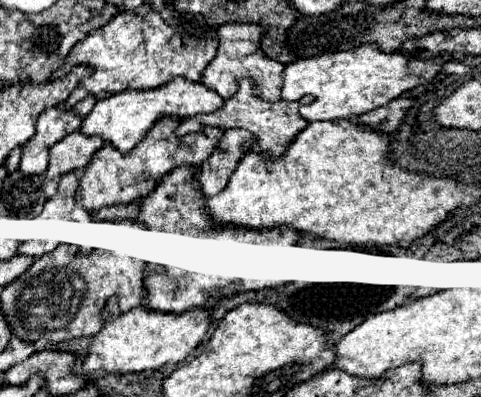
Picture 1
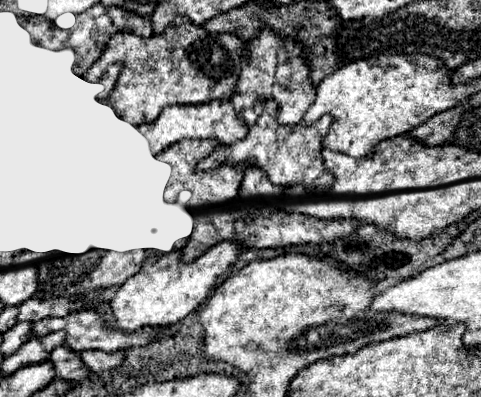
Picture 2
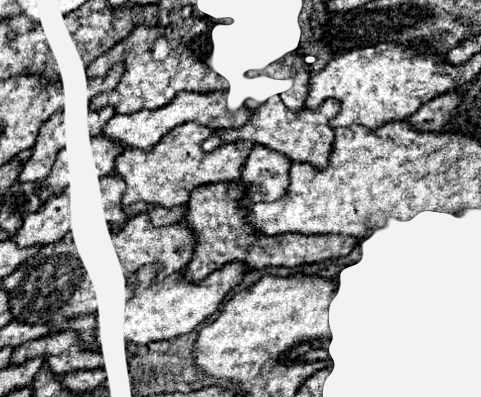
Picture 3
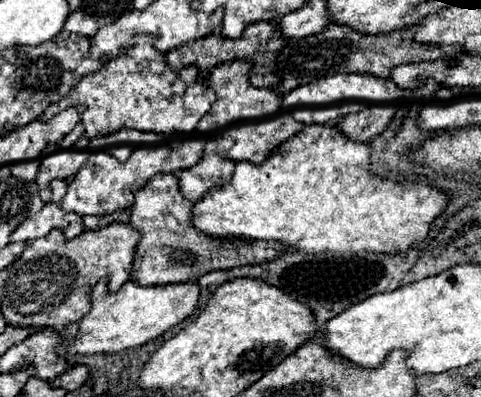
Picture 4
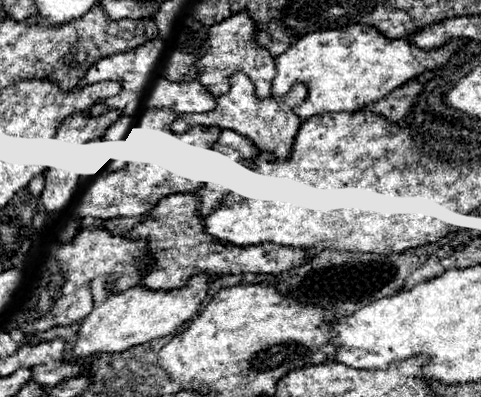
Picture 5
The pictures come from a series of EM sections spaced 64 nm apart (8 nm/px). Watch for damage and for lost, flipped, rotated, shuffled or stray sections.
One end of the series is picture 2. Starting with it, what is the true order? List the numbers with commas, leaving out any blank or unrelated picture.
2, 3, 5, 1, 4

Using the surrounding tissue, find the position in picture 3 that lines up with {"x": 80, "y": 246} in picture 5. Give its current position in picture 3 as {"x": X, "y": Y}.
{"x": 120, "y": 240}

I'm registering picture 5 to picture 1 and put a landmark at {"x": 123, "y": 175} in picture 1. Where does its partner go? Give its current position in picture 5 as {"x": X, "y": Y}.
{"x": 103, "y": 196}

